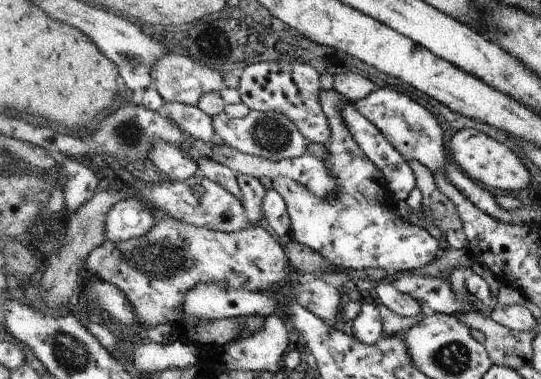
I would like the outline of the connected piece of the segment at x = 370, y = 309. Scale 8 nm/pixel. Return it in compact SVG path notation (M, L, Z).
M364 303L360 314L354 318L352 322L352 335L358 338L360 342L368 344L376 344L381 341L384 336L383 320L377 304Z

